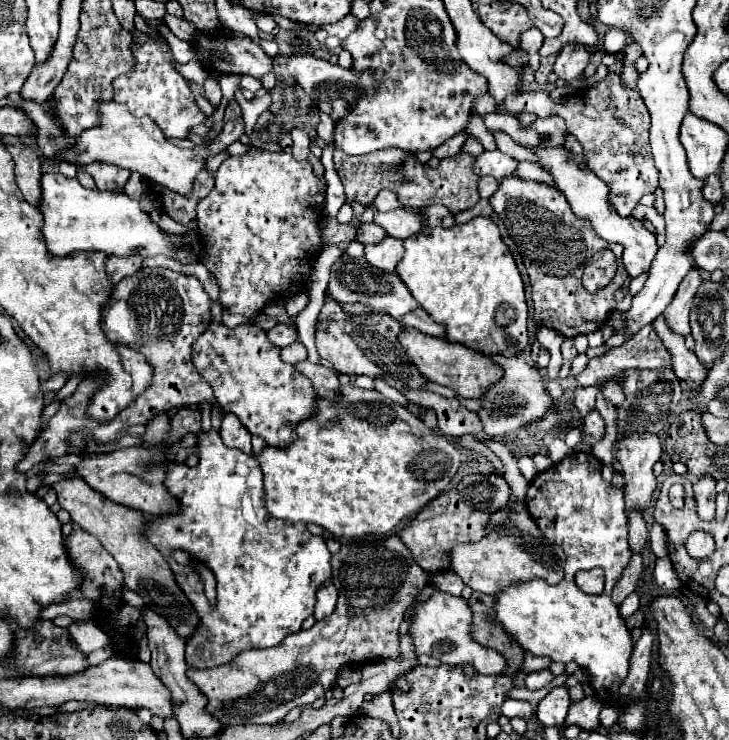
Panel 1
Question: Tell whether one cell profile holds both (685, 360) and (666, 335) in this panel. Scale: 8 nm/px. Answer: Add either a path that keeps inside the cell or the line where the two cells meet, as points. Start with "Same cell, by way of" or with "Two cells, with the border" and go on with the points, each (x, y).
Same cell, by way of (679, 347)

